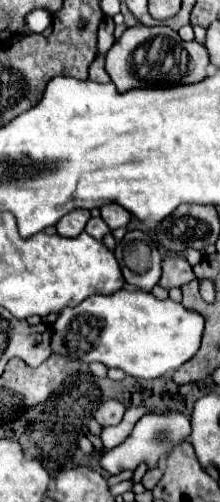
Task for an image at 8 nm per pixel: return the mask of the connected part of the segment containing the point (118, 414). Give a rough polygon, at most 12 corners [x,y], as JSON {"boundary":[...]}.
{"boundary":[[105,400],[95,412],[101,426],[117,426],[125,406]]}

